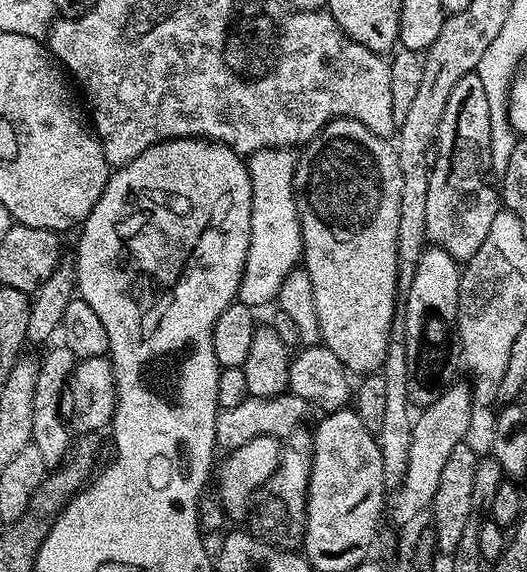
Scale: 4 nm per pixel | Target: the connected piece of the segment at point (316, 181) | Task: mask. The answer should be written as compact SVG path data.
M334 118L310 142L304 143L302 150L305 151L300 151L293 177L293 195L301 225L303 268L311 276L311 292L315 292L315 312L319 312L321 342L327 348L331 348L331 352L335 352L335 356L339 356L339 360L345 365L346 370L357 376L371 374L384 367L389 347L389 333L399 314L397 237L399 236L399 192L403 192L403 176L399 172L397 152L390 139L379 137L375 132L371 132L371 128L367 128L354 118Z

